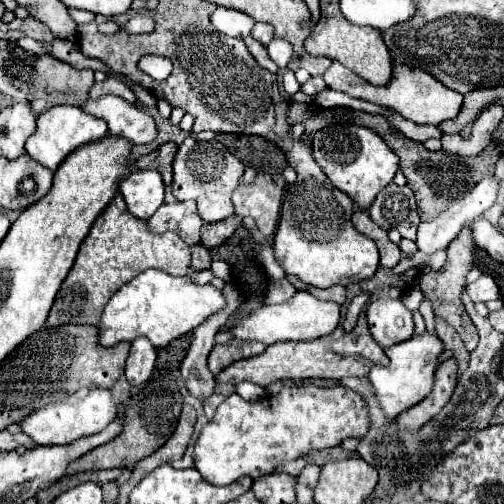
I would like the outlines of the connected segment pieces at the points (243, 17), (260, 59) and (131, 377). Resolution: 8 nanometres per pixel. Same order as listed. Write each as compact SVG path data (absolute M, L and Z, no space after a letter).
M217 7L217 11L211 15L211 21L221 33L229 37L241 37L241 39L245 39L255 25L255 19L249 17L247 13L237 9L227 9L227 7Z
M251 35L245 39L245 43L247 43L247 49L251 51L251 55L257 59L257 63L261 65L261 67L265 67L265 69L269 69L271 73L277 73L277 65L267 57L267 49L259 43L259 41L255 41Z
M139 337L131 343L131 353L129 353L129 359L127 359L127 365L125 365L125 377L129 381L129 385L141 385L145 383L149 377L151 377L151 371L155 367L155 347Z

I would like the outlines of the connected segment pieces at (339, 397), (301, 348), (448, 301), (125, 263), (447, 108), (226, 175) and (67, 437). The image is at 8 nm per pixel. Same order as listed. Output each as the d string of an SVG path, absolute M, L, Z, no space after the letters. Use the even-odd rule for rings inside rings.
M315 385L283 387L279 395L263 397L255 403L233 393L217 407L215 417L203 427L201 439L195 443L195 467L199 467L199 473L211 485L229 485L245 475L259 479L309 451L337 447L347 437L361 439L367 427L369 409L365 399L341 385L329 389Z
M361 319L353 331L345 333L339 325L331 335L313 339L313 341L297 341L297 343L275 343L265 349L265 353L257 357L249 357L243 361L237 361L223 369L219 375L215 375L217 383L241 383L251 381L255 385L267 387L273 381L283 379L343 379L343 377L365 377L371 367L375 365L387 365L389 359L385 351L375 343L375 339L369 333L369 327Z
M465 223L465 227L461 229L461 233L451 241L451 245L447 247L447 263L443 265L443 269L435 271L435 273L427 273L427 275L421 275L419 277L419 285L421 285L421 291L423 295L427 295L433 303L433 311L443 317L447 323L451 323L455 327L455 331L461 335L461 339L465 341L465 347L469 351L473 351L477 347L477 341L479 341L479 335L477 335L477 329L475 325L471 323L471 317L467 315L465 311L465 305L461 301L461 293L465 289L465 275L473 269L475 265L475 241L473 241L473 235L471 235L471 223Z
M117 193L113 203L107 205L107 209L97 217L89 235L81 243L77 259L49 311L47 325L51 327L69 323L95 325L99 323L111 295L117 293L125 283L129 283L145 269L153 267L167 271L169 275L187 275L189 263L191 263L189 245L177 233L163 233L163 235L151 233L145 221L133 217L127 211L123 197Z
M333 61L333 65L323 73L323 81L327 83L329 89L347 93L351 97L357 99L365 99L371 101L375 105L383 105L389 107L397 113L401 113L405 119L413 121L413 123L421 123L421 125L439 125L447 119L453 119L463 103L463 95L445 87L441 81L437 81L433 75L427 75L423 69L413 69L401 63L393 61L393 73L391 73L391 81L383 87L375 87L367 81L363 81L359 75L355 75L353 71L349 71L347 67L343 67L339 61Z
M187 137L179 145L173 161L173 195L177 201L195 201L203 221L223 221L233 215L231 191L239 185L243 169L245 165L235 155L231 155L219 141L197 141L193 137Z
M81 389L75 395L69 395L63 403L51 403L21 421L21 429L29 435L37 445L67 445L75 439L99 433L111 423L117 415L117 405L111 397L109 389Z

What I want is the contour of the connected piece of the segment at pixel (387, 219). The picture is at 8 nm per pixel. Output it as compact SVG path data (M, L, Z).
M389 183L385 189L381 189L369 207L369 215L381 229L397 229L401 237L415 241L419 215L415 195L407 185L399 187Z

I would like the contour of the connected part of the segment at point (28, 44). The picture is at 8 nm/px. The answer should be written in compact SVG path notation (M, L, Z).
M27 37L27 39L19 39L19 41L11 41L9 45L11 45L11 47L23 47L23 49L33 51L33 53L49 53L39 41L35 41L35 39L31 39L31 37Z

